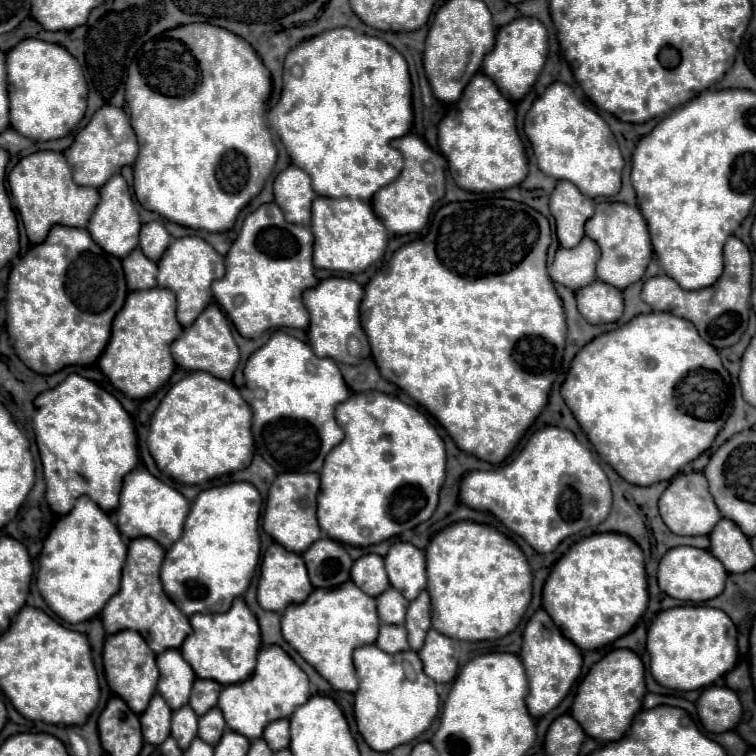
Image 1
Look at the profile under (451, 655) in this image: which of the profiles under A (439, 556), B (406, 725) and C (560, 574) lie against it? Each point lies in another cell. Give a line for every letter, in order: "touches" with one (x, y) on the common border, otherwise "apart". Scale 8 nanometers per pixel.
A: touches (447, 635)
B: touches (424, 670)
C: apart

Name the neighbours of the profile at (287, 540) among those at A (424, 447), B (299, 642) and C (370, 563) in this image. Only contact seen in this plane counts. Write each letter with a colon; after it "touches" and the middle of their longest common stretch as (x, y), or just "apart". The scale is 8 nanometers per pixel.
A: touches (316, 506)
B: apart
C: apart

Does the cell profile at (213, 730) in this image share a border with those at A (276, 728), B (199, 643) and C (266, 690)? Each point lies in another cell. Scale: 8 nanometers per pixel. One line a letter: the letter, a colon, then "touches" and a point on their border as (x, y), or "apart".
A: apart
B: apart
C: touches (222, 715)

